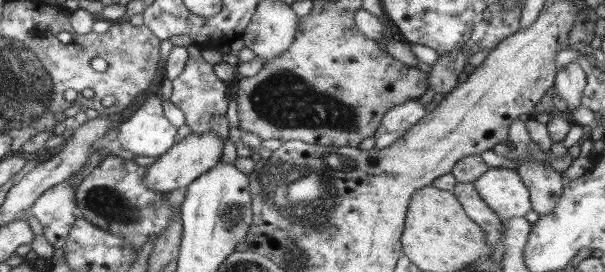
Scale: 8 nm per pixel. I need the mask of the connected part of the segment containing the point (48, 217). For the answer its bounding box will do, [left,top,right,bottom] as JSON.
[29,179,77,249]

